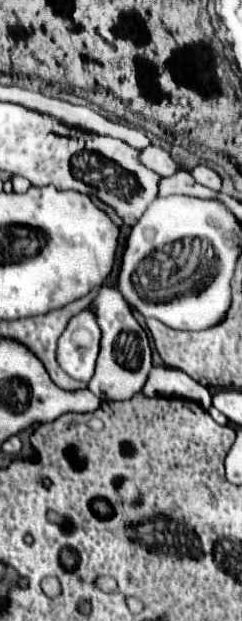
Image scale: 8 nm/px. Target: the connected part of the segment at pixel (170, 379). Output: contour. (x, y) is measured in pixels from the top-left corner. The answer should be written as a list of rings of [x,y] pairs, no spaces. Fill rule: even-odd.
[[[153,368],[149,372],[143,394],[145,396],[187,398],[187,400],[193,400],[193,402],[201,404],[201,408],[205,408],[205,410],[211,406],[211,394],[205,386],[195,382],[185,372],[171,370],[171,368]]]

